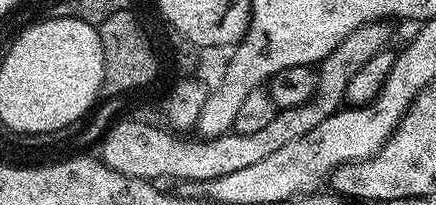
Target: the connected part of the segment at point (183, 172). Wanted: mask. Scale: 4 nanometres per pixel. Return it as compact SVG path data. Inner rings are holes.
M381 21L354 29L354 33L350 33L350 37L346 37L346 41L342 41L342 45L334 49L334 53L327 55L318 64L312 95L297 107L279 108L275 117L270 121L270 125L266 125L266 129L261 129L258 133L250 135L229 133L219 135L216 139L204 139L199 141L200 143L183 143L180 140L182 138L175 134L164 129L159 131L151 122L141 123L136 117L131 117L131 119L124 119L121 123L114 124L109 129L108 136L104 139L103 161L112 169L126 173L128 177L153 181L160 181L163 175L169 175L172 179L211 181L226 177L226 173L234 173L238 169L258 165L262 157L270 157L270 153L282 149L282 145L287 145L289 141L302 137L302 133L310 133L310 129L322 125L326 117L341 110L350 85L350 77L354 77L354 73L358 73L373 56L382 51L385 46L383 43L387 41L392 27L391 22Z

